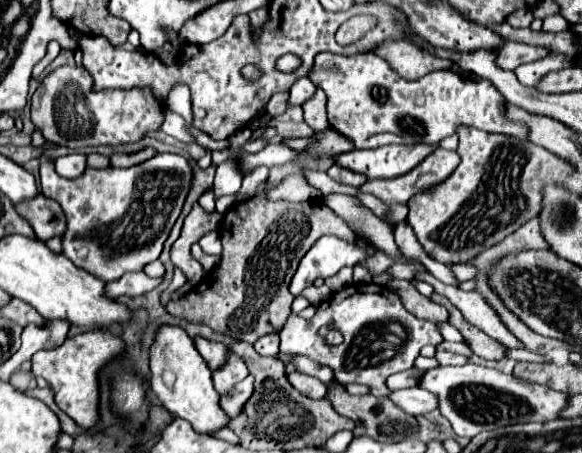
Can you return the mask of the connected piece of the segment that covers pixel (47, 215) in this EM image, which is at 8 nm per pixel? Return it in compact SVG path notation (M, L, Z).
M42 194L32 198L30 202L18 204L16 212L30 222L36 236L44 242L56 236L64 236L66 232L66 218L60 204Z

